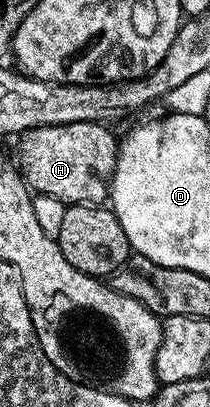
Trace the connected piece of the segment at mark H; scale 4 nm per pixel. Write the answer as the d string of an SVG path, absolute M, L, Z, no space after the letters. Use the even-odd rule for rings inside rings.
M101 123L48 125L23 131L18 143L17 166L31 192L56 197L73 205L88 203L102 205L108 199L108 180L118 163L119 140L114 140L109 126Z

